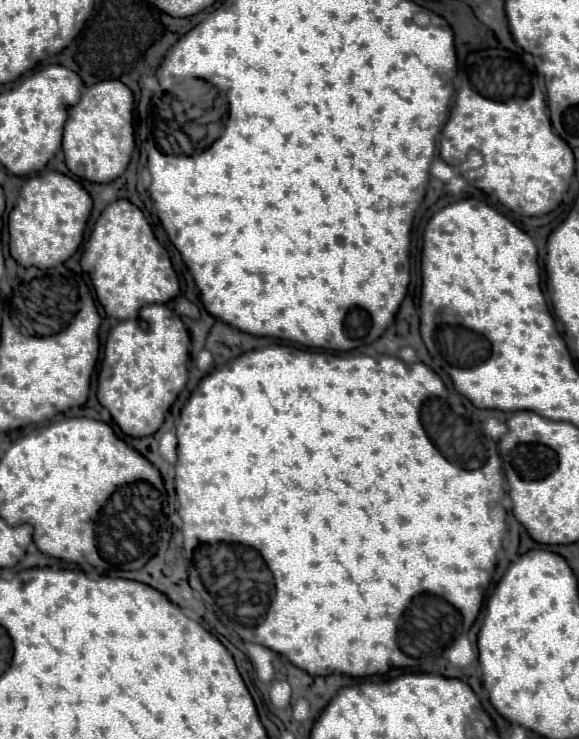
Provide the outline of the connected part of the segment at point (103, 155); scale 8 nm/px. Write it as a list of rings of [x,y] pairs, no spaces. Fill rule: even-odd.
[[[118,80],[98,82],[82,94],[64,124],[62,136],[64,162],[74,176],[96,184],[106,184],[116,180],[126,170],[134,150],[132,102],[132,92]]]

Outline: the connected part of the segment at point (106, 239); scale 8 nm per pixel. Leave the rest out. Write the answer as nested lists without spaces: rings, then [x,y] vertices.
[[[118,200],[104,208],[94,224],[80,266],[88,272],[104,312],[116,320],[136,318],[144,304],[166,304],[180,290],[168,252],[154,238],[140,208],[128,200]]]

